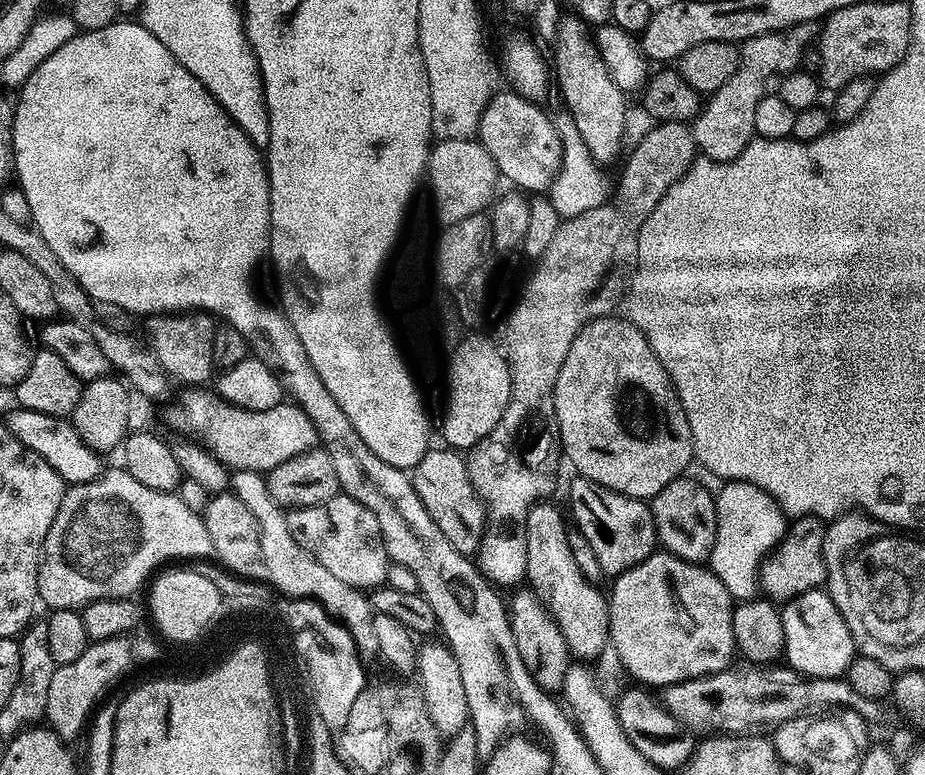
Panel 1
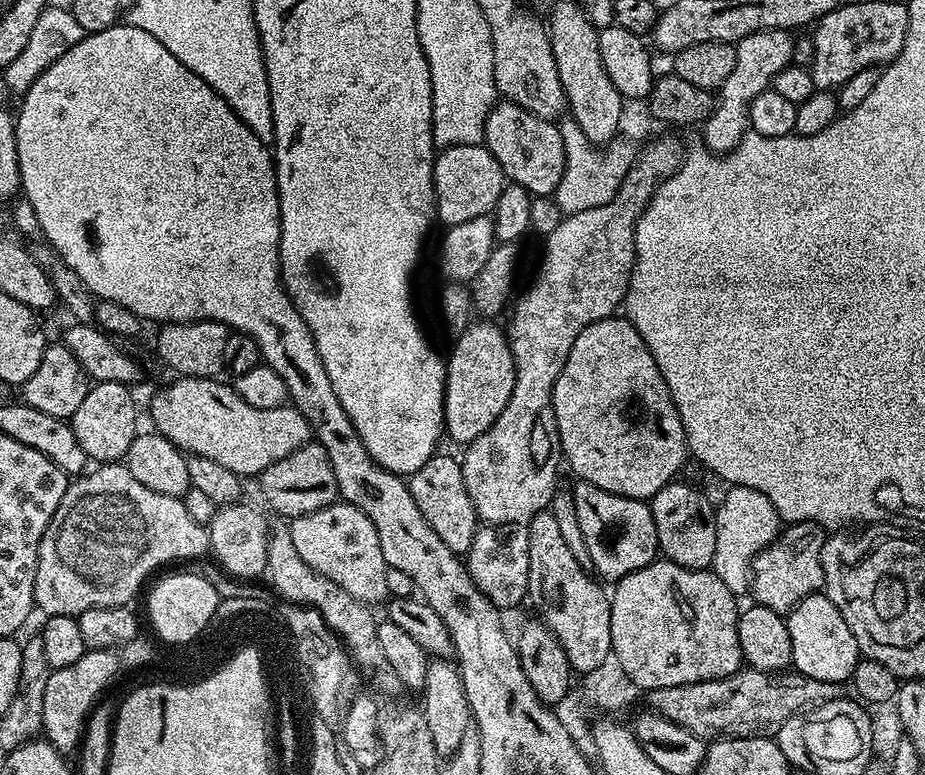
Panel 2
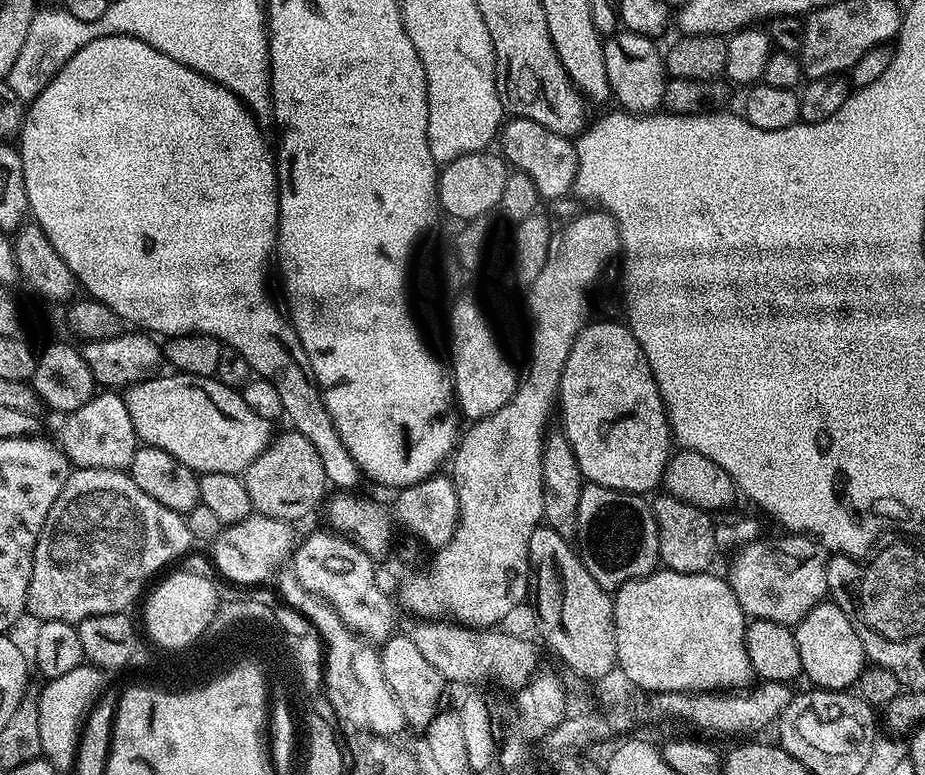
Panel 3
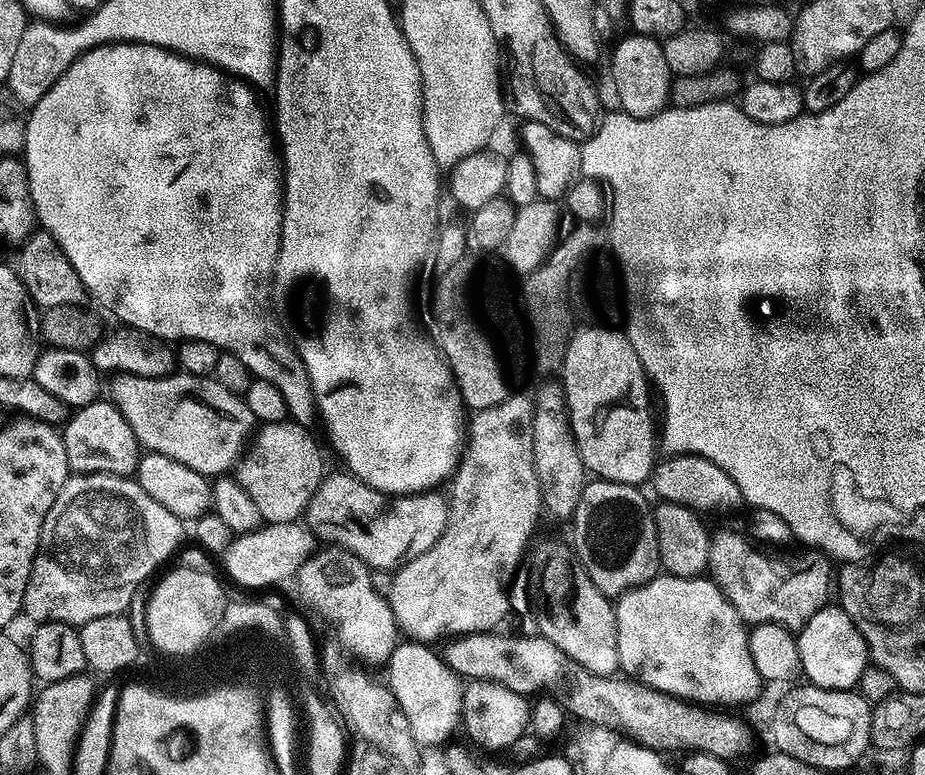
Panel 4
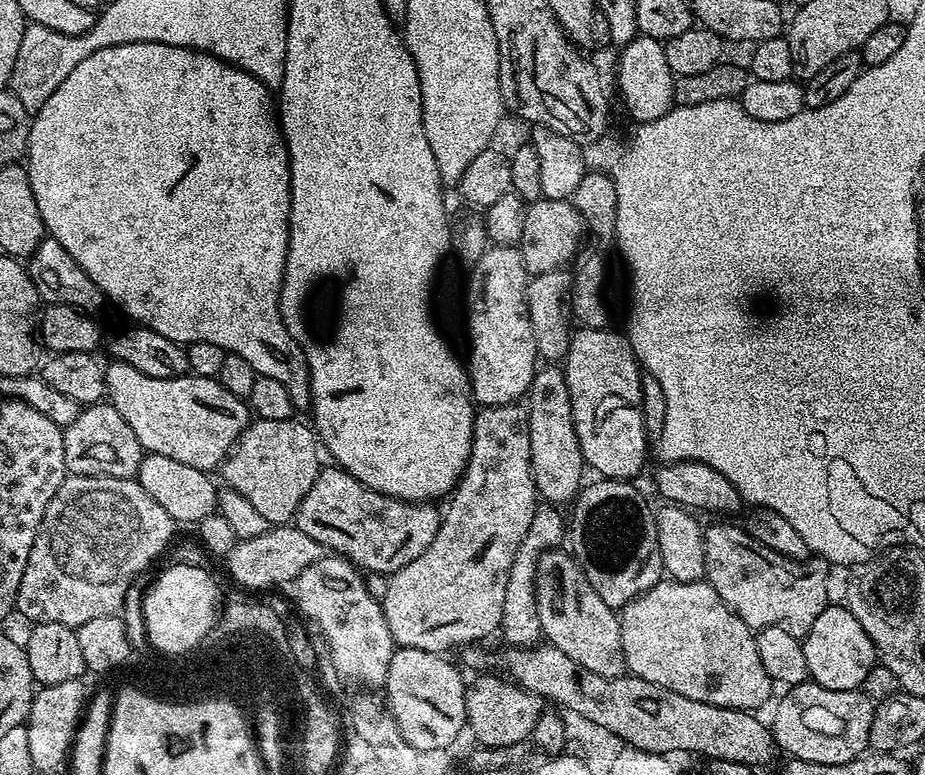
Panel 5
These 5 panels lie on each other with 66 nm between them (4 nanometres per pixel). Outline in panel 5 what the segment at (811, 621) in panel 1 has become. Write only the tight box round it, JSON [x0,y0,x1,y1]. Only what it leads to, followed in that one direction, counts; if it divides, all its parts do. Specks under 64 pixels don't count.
[802,603,878,691]

